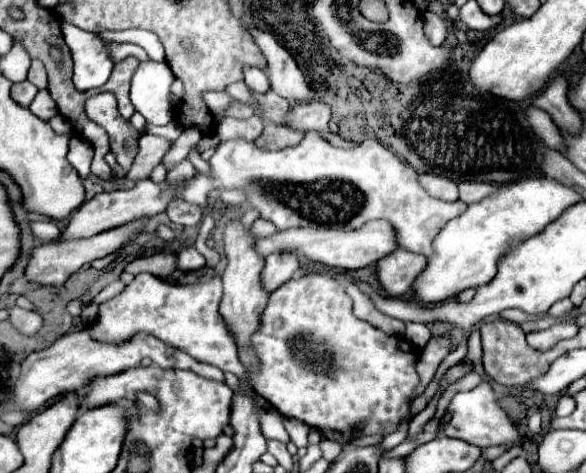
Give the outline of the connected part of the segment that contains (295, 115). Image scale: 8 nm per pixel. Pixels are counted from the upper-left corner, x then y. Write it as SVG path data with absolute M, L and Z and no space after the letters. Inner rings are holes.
M307 102L293 106L289 114L289 126L297 130L325 130L331 118L331 110L323 102Z

